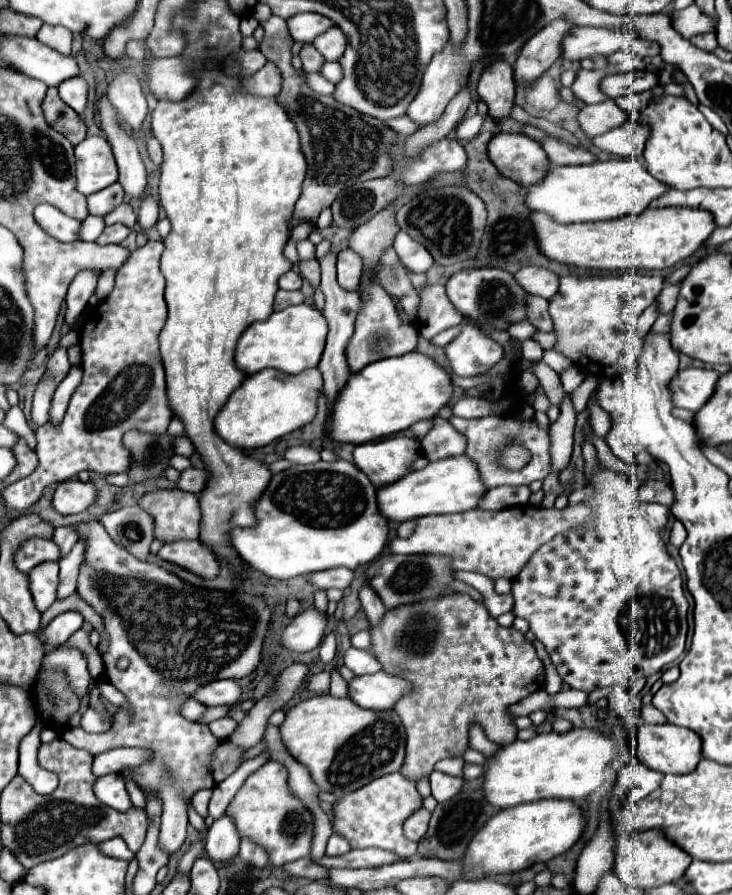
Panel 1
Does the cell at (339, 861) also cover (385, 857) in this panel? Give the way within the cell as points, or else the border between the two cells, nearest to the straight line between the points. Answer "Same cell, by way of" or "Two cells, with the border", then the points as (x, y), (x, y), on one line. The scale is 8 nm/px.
Same cell, by way of (362, 855)

